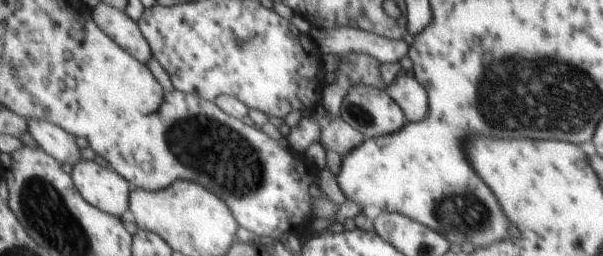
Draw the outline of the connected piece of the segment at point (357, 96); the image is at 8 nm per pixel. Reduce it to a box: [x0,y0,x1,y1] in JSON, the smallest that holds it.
[339,84,407,138]

